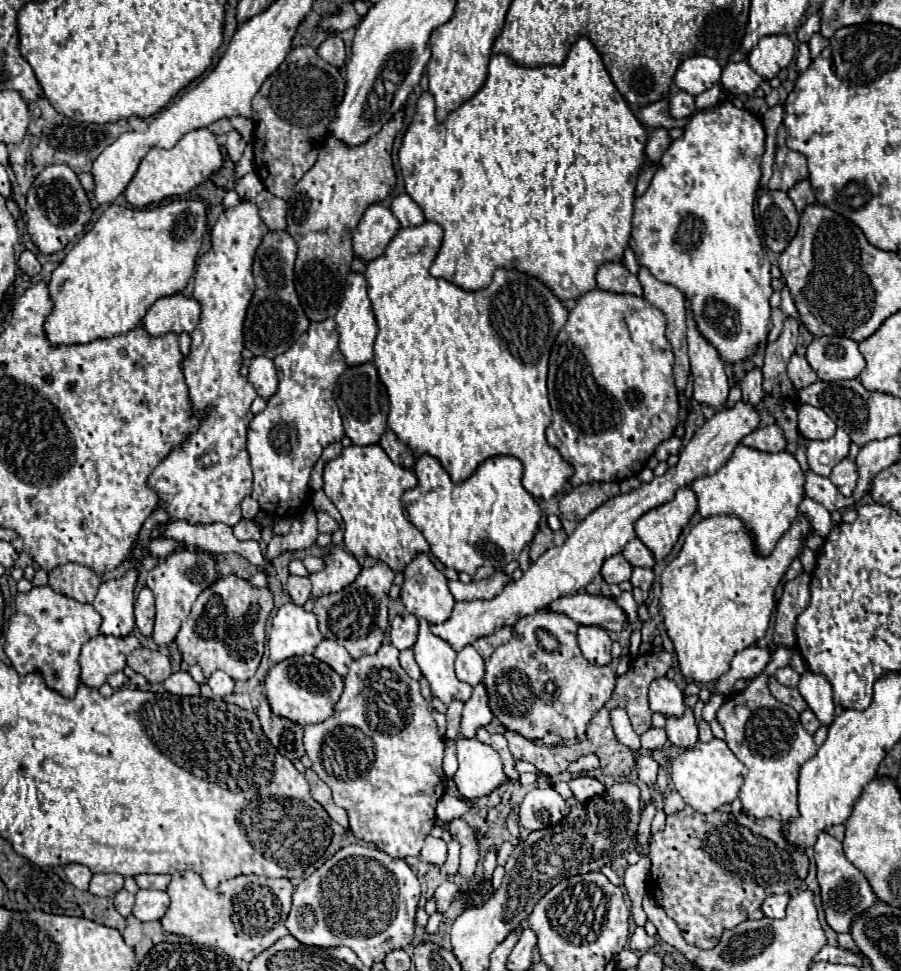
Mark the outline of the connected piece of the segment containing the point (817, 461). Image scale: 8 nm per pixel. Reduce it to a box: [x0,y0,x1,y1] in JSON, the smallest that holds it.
[808,429,850,477]

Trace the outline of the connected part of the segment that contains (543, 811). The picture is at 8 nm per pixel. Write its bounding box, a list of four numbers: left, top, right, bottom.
[520,787,566,831]

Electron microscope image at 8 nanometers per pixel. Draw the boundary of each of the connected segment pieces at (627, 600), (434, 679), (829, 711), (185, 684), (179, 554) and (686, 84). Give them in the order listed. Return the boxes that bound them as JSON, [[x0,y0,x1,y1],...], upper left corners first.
[[616,591,638,623],[412,619,472,705],[798,671,834,725],[162,671,200,695],[146,547,218,647],[674,57,722,95]]

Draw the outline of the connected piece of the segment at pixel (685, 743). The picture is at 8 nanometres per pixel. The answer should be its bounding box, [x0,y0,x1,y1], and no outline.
[666,695,699,749]

